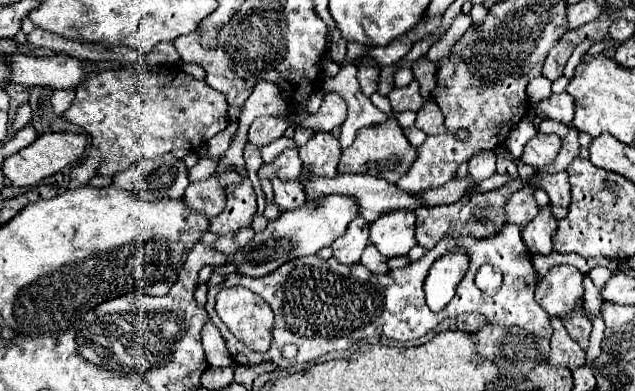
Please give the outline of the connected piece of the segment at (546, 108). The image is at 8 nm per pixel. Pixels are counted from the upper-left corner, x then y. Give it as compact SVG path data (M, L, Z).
M568 92L552 94L548 100L540 100L532 104L536 116L546 116L562 124L570 124L574 118L574 98Z

